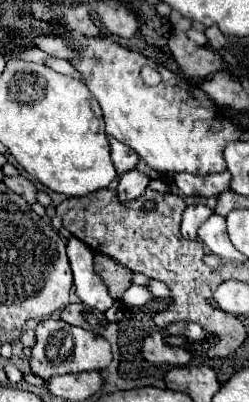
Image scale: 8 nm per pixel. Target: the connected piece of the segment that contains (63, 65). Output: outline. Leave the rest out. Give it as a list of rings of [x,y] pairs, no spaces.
[[[50,59],[48,61],[48,67],[56,69],[58,73],[66,73],[74,79],[82,79],[82,73],[78,73],[78,69],[74,69],[74,65],[70,61],[64,61],[64,59]]]

